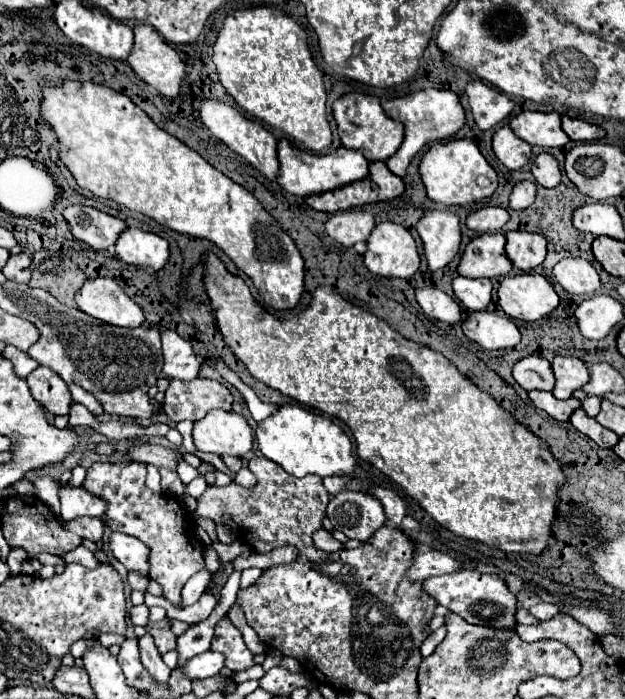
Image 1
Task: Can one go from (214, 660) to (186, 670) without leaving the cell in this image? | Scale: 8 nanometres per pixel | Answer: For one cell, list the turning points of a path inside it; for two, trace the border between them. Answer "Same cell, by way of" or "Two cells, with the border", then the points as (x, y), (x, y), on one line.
Same cell, by way of (200, 664)

